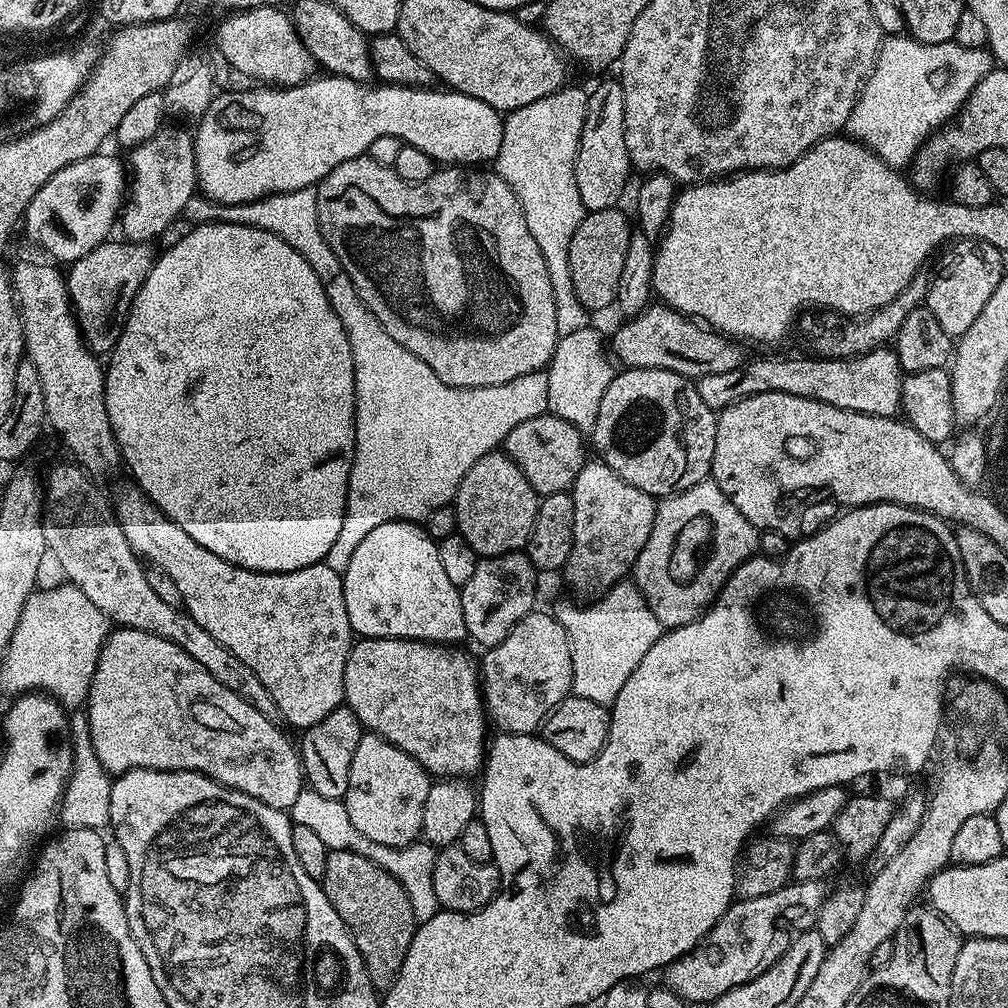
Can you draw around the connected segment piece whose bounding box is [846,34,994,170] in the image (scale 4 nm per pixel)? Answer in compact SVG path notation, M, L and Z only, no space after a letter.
M907 34L887 37L876 55L876 65L865 80L860 97L856 99L846 125L847 135L859 144L864 144L878 158L882 158L886 166L897 170L907 169L916 159L916 152L924 141L955 117L974 86L978 86L978 82L982 82L982 78L986 78L993 67L994 57L987 47L967 48L955 40L947 40L941 44L923 44Z

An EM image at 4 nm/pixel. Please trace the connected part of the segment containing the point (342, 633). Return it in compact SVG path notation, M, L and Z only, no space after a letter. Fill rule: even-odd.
M131 490L115 505L116 519L140 560L151 567L166 570L171 580L182 593L182 607L202 630L208 631L230 654L235 654L241 662L246 662L262 686L270 690L270 698L278 706L282 720L293 724L299 730L306 730L322 718L326 718L335 708L344 704L344 671L346 658L354 643L354 633L350 626L350 614L346 614L346 594L344 577L330 570L327 562L311 564L293 572L255 572L210 554L206 546L198 546L178 522L166 518L143 492Z

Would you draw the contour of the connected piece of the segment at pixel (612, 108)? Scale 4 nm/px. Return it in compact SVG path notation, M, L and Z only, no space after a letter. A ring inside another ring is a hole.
M619 79L604 80L588 92L588 109L582 123L580 145L574 166L578 193L585 213L617 207L628 184L628 172L633 171L632 160L624 145L626 138L626 102Z

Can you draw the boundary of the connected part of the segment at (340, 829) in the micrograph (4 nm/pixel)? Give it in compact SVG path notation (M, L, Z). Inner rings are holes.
M305 787L294 798L294 806L290 810L290 819L293 824L306 826L330 850L351 850L354 854L362 854L362 858L370 858L386 874L398 878L410 898L410 906L414 906L414 918L418 922L423 922L434 918L436 913L441 911L438 902L438 894L434 894L434 862L436 861L437 849L427 842L417 842L408 844L405 848L395 848L394 846L382 846L382 842L370 842L362 830L350 822L350 814L346 810L343 800L334 798L322 798L313 788Z

